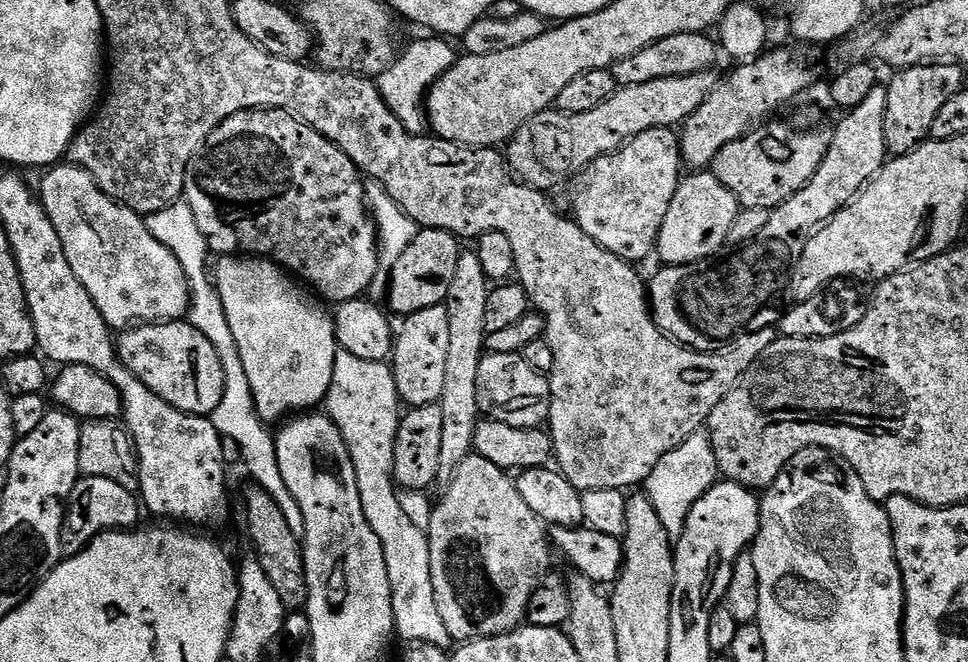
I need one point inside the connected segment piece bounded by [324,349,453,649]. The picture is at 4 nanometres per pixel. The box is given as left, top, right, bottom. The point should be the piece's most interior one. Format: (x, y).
(363, 401)

